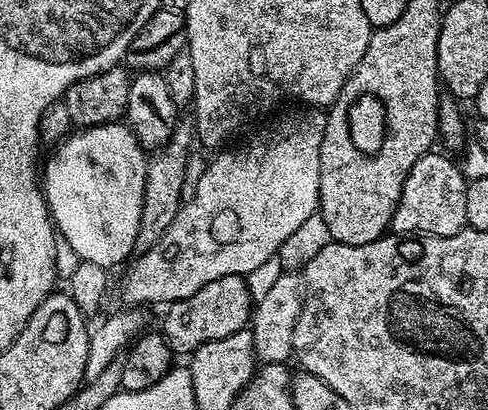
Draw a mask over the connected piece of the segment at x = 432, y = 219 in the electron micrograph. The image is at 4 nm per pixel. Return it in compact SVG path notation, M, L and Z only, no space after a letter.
M430 152L415 160L415 168L403 184L399 204L393 213L391 230L394 234L420 236L455 236L467 226L467 188L469 182L461 175L462 167L448 158L450 155Z

